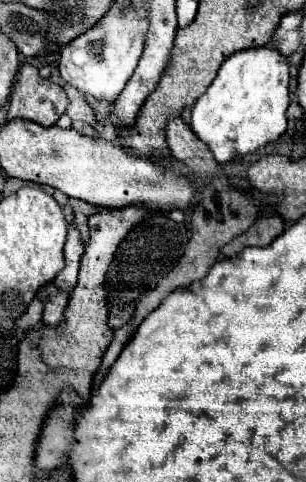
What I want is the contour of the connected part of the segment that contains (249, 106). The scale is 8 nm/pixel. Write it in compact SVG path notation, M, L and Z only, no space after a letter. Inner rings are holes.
M272 46L232 54L220 66L214 82L192 106L192 132L210 148L216 162L256 152L286 132L290 64Z

